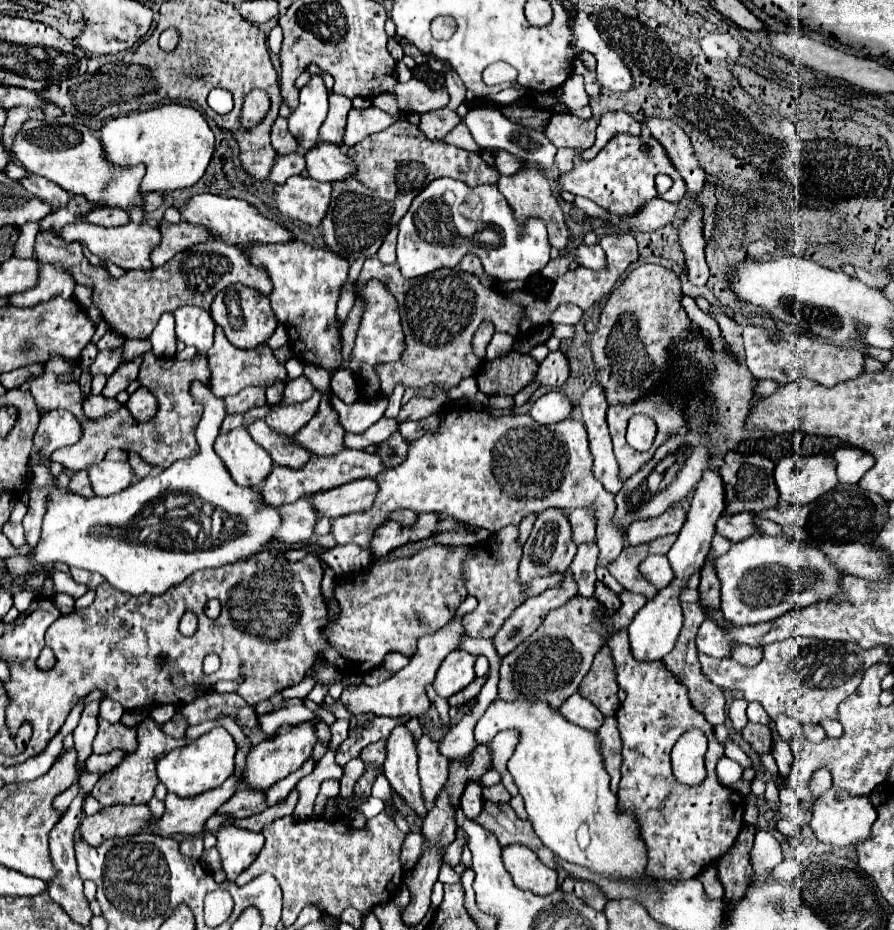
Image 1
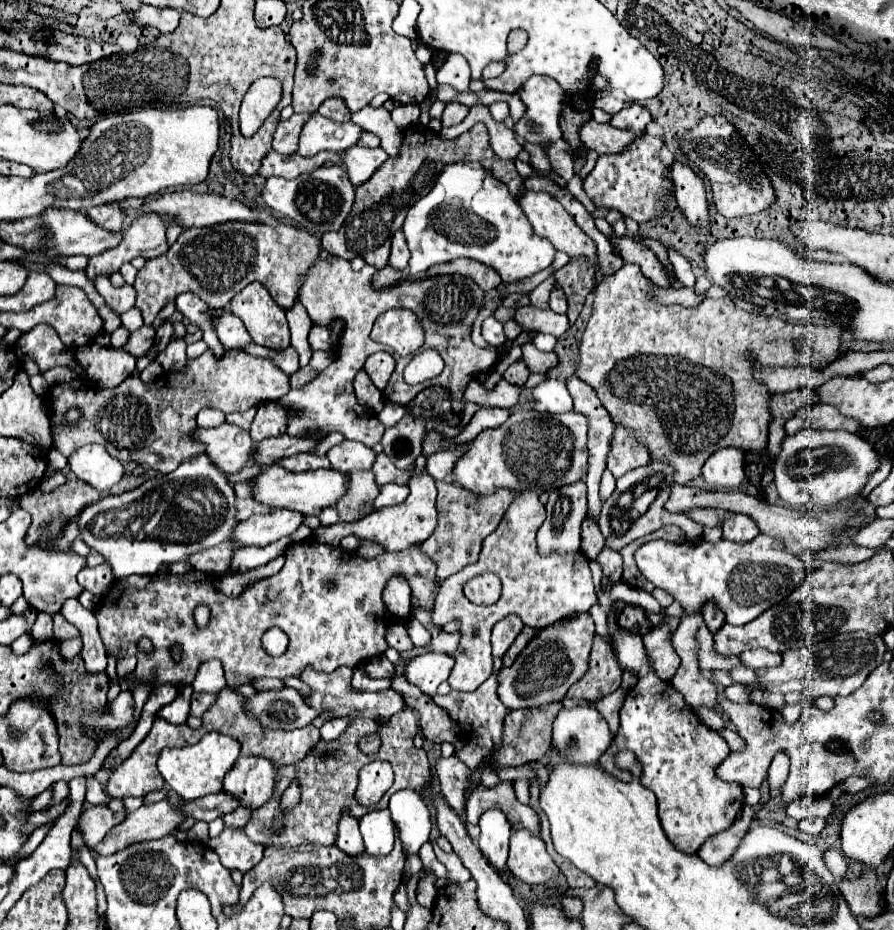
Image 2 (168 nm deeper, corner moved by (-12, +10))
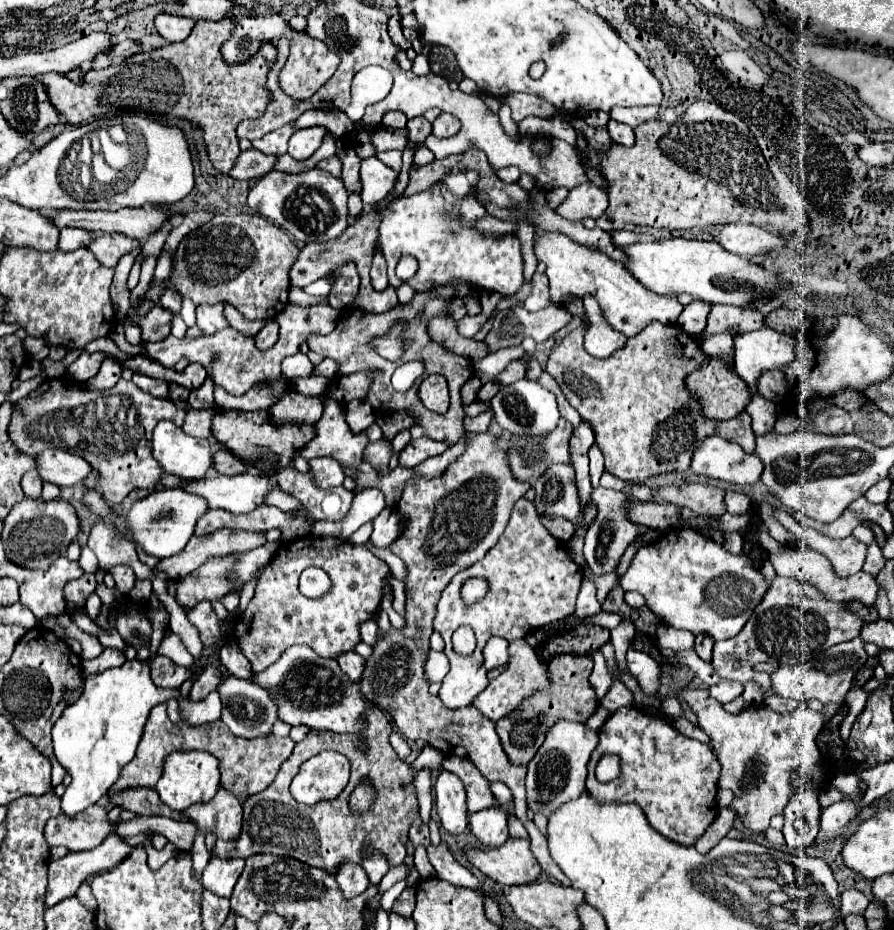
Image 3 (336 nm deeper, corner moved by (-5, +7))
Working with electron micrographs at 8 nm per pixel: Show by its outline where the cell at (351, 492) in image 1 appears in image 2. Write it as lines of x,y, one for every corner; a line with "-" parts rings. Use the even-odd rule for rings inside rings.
279,464
265,466
259,476
253,480
251,492
253,498
271,508
289,508
299,510
303,516
317,516
323,506
333,506
337,498
347,490
347,478
335,470
315,470
315,472
287,472

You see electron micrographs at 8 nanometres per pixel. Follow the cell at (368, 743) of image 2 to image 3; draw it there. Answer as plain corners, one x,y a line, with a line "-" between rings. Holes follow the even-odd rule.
294,645
282,653
276,665
266,671
254,675
256,683
268,689
270,697
278,705
278,717
290,725
308,725
320,731
348,733
360,737
360,751
364,745
364,729
366,729
366,711
374,707
372,701
360,693
360,685
350,681
348,675
340,669
334,659
324,659
316,655
308,645

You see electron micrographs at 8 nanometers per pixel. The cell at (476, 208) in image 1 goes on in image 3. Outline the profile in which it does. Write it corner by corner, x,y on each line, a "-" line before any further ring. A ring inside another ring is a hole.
442,179
432,189
416,193
412,197
398,197
390,205
382,225
380,225
380,247
388,261
388,279
392,287
400,287
404,281
396,277
394,269
402,255
412,255
418,259
420,267
412,279
406,283
414,291
430,291
438,283
450,283
452,279
462,279
478,289
498,291
502,295
516,293
524,283
524,259
518,237
502,237
494,241
494,237
480,237
480,233
472,233
468,225
460,225
460,217
484,217
488,213
484,205
474,195
462,199
462,195
454,195
448,191
448,183

